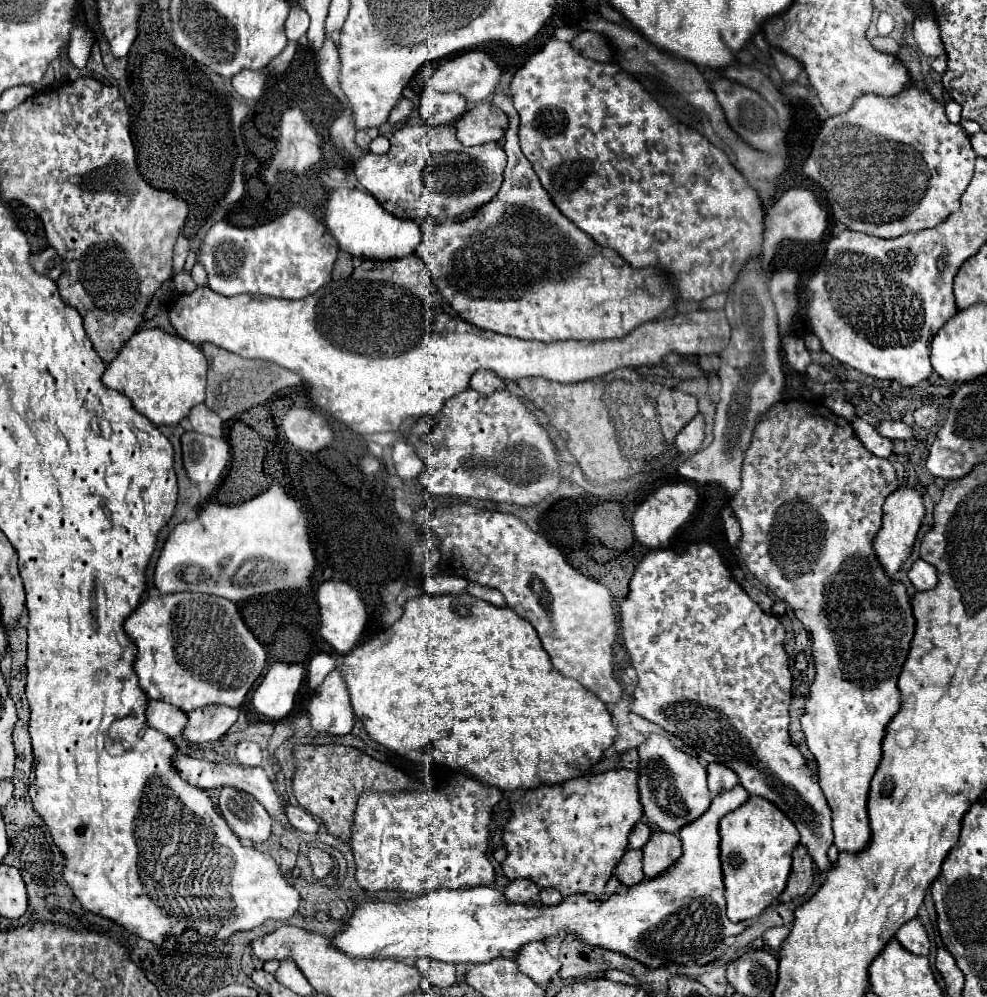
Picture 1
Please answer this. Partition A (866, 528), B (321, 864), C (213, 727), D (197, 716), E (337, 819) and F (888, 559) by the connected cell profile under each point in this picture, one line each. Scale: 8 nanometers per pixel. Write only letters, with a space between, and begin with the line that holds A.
A
B
C D
E
F

